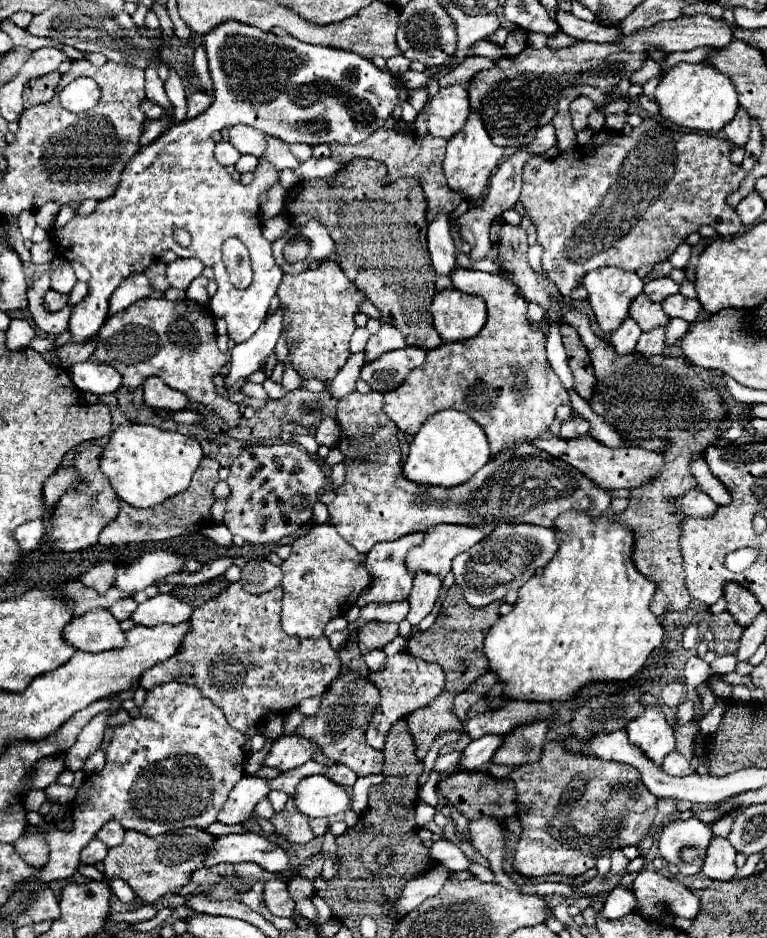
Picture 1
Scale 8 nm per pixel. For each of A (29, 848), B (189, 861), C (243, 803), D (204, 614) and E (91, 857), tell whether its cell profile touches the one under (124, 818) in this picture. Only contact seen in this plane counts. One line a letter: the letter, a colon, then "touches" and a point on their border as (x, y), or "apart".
A: touches (47, 845)
B: touches (163, 833)
C: touches (227, 797)
D: touches (205, 697)
E: touches (82, 849)

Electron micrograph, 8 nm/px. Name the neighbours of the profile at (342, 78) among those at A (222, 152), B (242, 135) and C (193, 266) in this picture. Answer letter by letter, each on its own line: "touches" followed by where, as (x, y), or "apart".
A: touches (219, 162)
B: touches (251, 127)
C: touches (193, 257)

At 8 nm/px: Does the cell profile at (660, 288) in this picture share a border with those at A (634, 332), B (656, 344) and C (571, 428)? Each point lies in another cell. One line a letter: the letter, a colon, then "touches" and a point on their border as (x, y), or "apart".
A: apart
B: apart
C: apart

